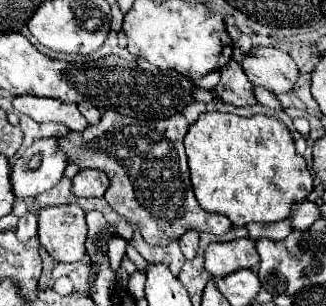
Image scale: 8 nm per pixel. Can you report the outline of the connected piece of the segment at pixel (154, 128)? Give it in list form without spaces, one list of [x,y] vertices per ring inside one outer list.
[[[107,110],[99,124],[89,126],[83,132],[69,132],[59,138],[59,144],[69,156],[69,162],[103,170],[109,176],[111,186],[105,194],[109,206],[127,222],[135,222],[145,242],[167,246],[173,240],[171,226],[181,226],[181,234],[189,228],[213,234],[225,234],[233,228],[227,216],[209,214],[197,204],[183,148],[187,128],[189,124],[185,116],[179,112],[177,116],[155,120],[145,116],[123,116],[115,110]]]

